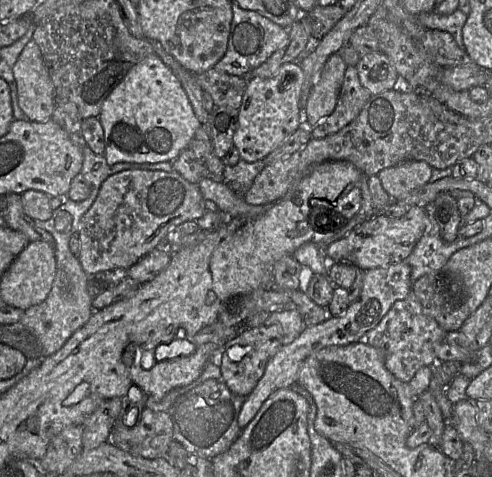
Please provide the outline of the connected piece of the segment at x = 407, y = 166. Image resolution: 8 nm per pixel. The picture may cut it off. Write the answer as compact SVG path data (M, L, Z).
M405 161L381 170L377 176L383 189L396 201L427 184L432 169L424 161Z

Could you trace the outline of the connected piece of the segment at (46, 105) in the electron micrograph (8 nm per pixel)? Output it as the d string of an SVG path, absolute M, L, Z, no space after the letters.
M32 39L14 66L18 103L28 120L46 122L52 119L55 88L40 47Z

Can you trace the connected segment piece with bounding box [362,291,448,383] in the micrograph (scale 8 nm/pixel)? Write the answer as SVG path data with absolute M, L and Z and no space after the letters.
M411 291L405 299L392 305L377 326L363 336L362 342L379 349L384 354L387 370L401 382L408 383L421 367L437 364L436 349L447 332L423 311Z

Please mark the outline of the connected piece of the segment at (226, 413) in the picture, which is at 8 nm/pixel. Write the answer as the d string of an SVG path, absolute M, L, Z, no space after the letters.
M208 378L202 381L198 386L181 395L167 411L173 422L174 439L188 452L211 460L227 451L239 437L242 429L238 425L238 416L244 401L245 397L232 393L222 378Z

